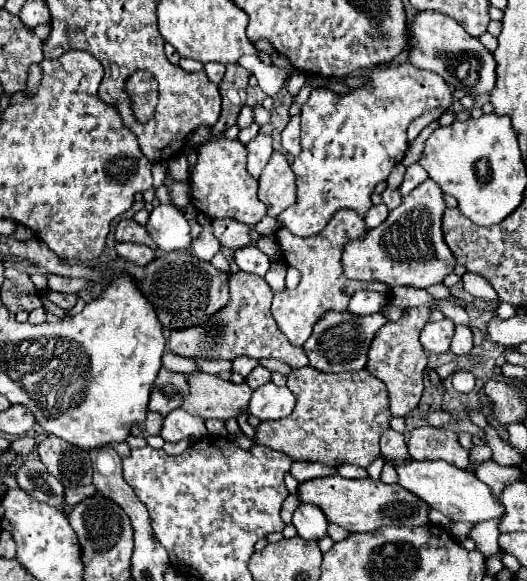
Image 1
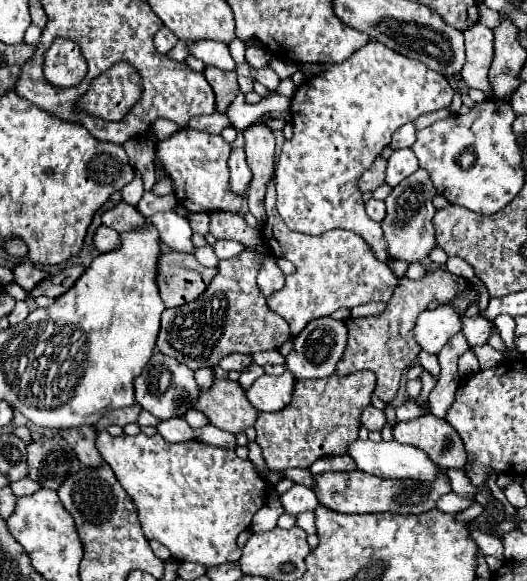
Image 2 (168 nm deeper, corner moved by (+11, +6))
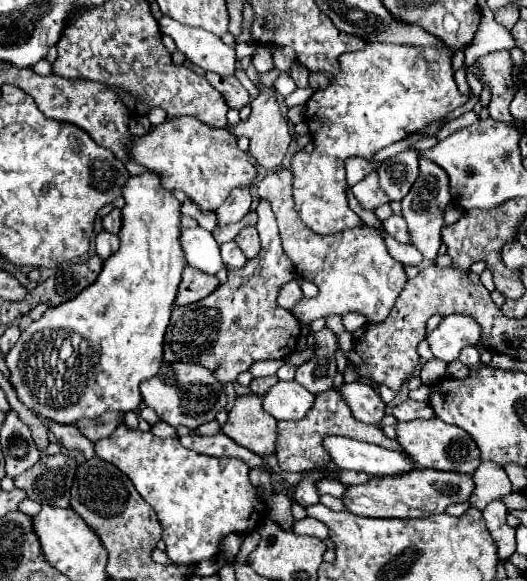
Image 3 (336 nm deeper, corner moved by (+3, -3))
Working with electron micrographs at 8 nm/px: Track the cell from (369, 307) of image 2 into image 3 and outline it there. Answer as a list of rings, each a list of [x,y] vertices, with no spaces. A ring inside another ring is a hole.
[[[349,312],[343,316],[343,326],[349,330],[349,332],[355,332],[357,328],[365,326],[367,324],[367,318],[361,316],[361,314],[355,314],[355,312]]]

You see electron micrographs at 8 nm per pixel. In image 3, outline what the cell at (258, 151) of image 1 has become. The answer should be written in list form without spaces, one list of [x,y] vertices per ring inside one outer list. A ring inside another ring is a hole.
[[[241,186],[237,190],[231,192],[231,196],[225,200],[225,204],[215,212],[217,214],[217,224],[225,226],[231,222],[239,222],[251,206],[253,198],[251,198],[251,188],[249,186]]]

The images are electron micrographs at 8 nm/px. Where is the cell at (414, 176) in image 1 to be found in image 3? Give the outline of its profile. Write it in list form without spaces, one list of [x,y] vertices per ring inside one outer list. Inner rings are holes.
[[[415,150],[401,152],[379,166],[379,182],[389,200],[403,200],[419,174],[419,158]]]

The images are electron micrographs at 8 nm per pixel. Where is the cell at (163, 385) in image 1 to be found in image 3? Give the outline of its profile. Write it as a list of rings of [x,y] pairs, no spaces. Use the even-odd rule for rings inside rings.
[[[163,362],[159,372],[141,384],[141,396],[145,406],[153,408],[157,416],[169,426],[187,426],[197,428],[209,420],[215,420],[215,414],[225,408],[225,394],[221,382],[203,366],[197,364],[167,364]]]

